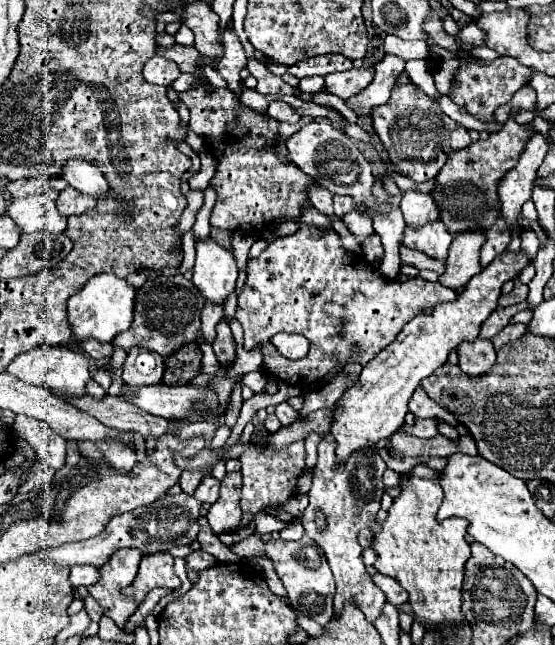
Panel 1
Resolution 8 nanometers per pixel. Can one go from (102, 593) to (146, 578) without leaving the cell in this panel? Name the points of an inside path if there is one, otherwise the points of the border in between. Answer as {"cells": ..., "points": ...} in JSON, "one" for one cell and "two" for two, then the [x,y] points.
{"cells":"two","points":[[138,604],[134,599],[125,597],[122,594],[122,590],[125,587],[128,587],[135,580],[143,555]]}

